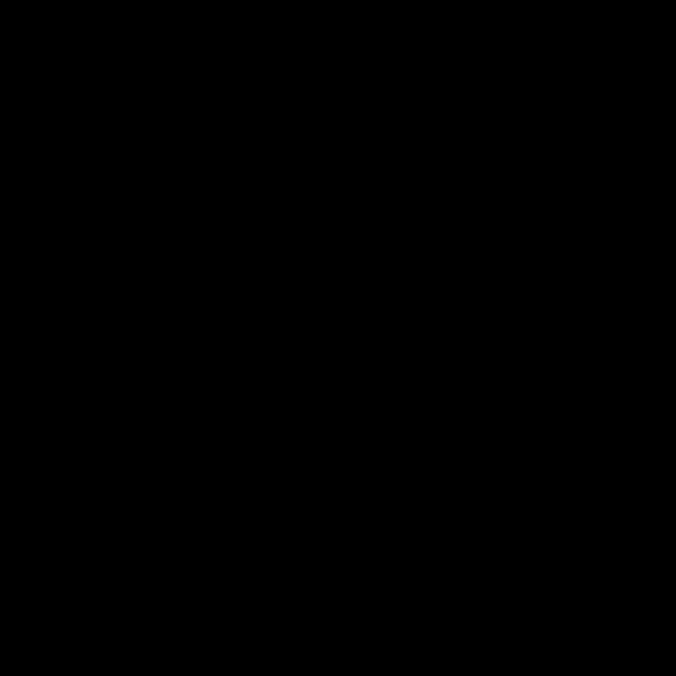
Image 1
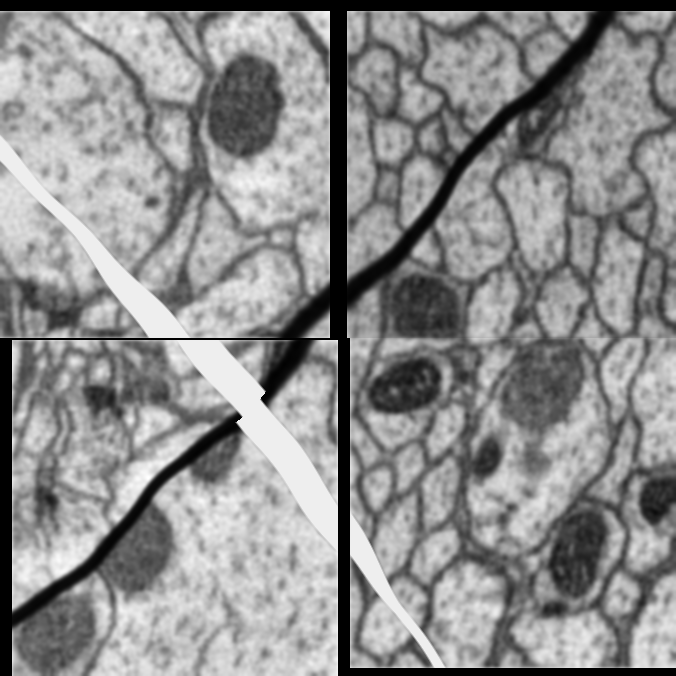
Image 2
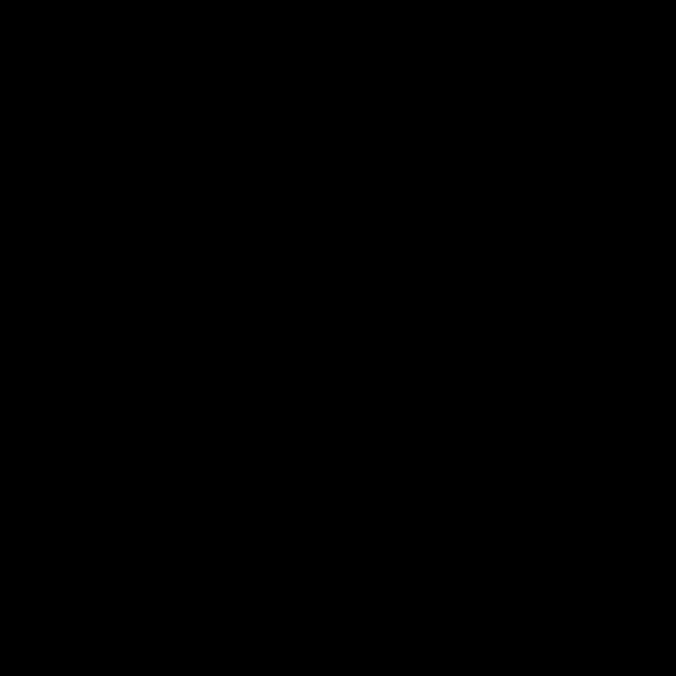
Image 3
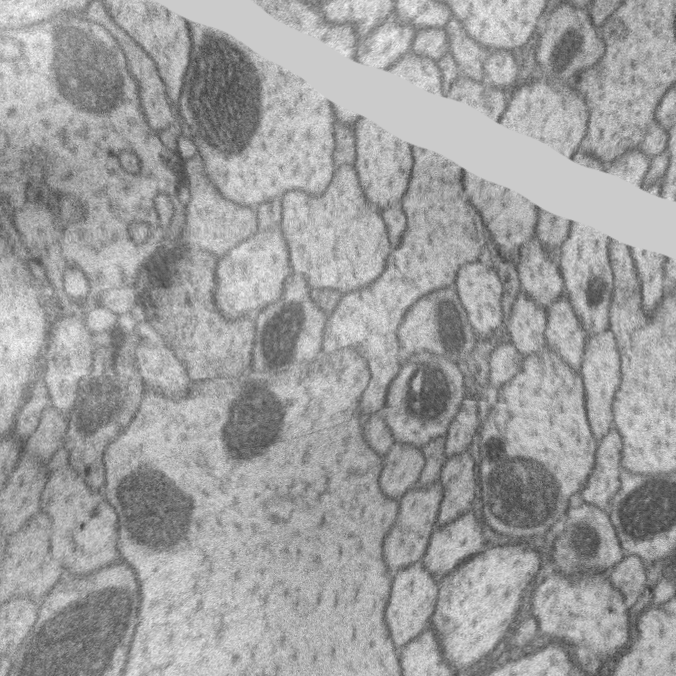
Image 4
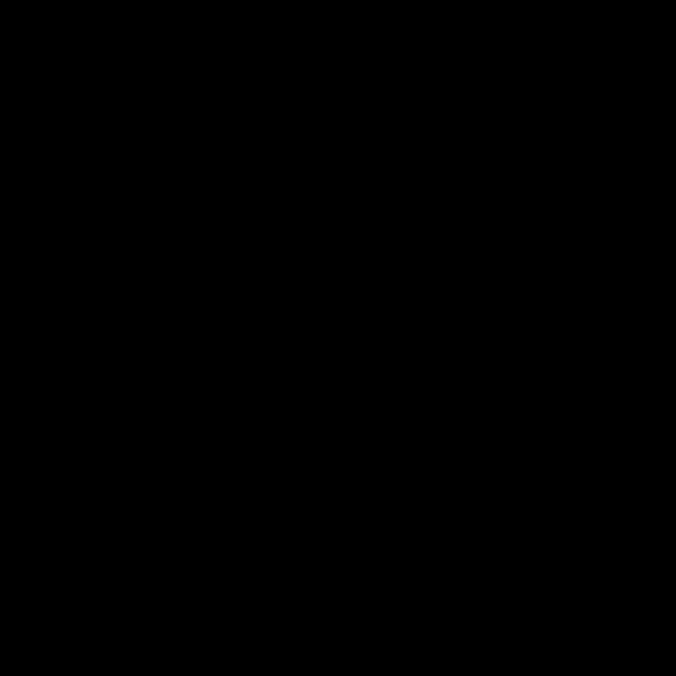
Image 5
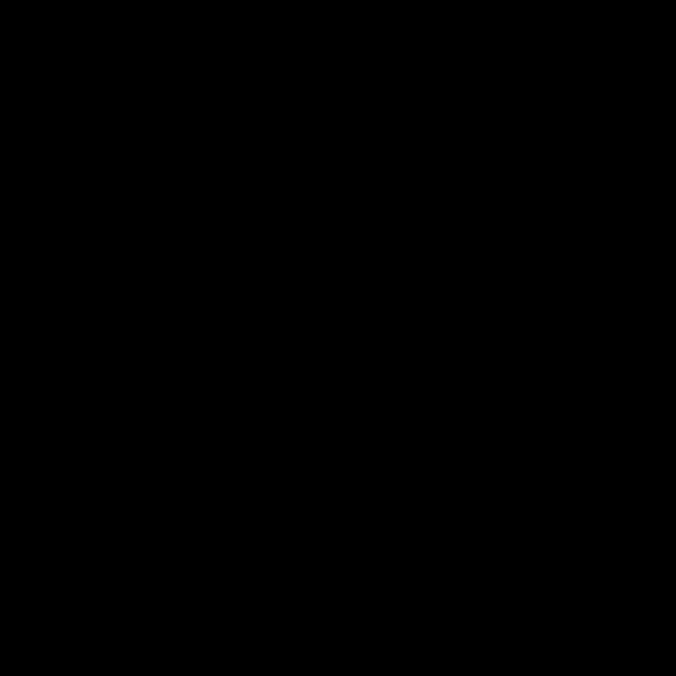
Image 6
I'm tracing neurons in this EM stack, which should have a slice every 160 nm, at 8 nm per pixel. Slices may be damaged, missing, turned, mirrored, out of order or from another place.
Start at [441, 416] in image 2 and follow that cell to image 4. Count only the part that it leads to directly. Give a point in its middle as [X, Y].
[460, 437]

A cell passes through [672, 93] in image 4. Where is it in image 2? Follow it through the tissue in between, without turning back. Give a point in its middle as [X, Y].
[670, 161]

